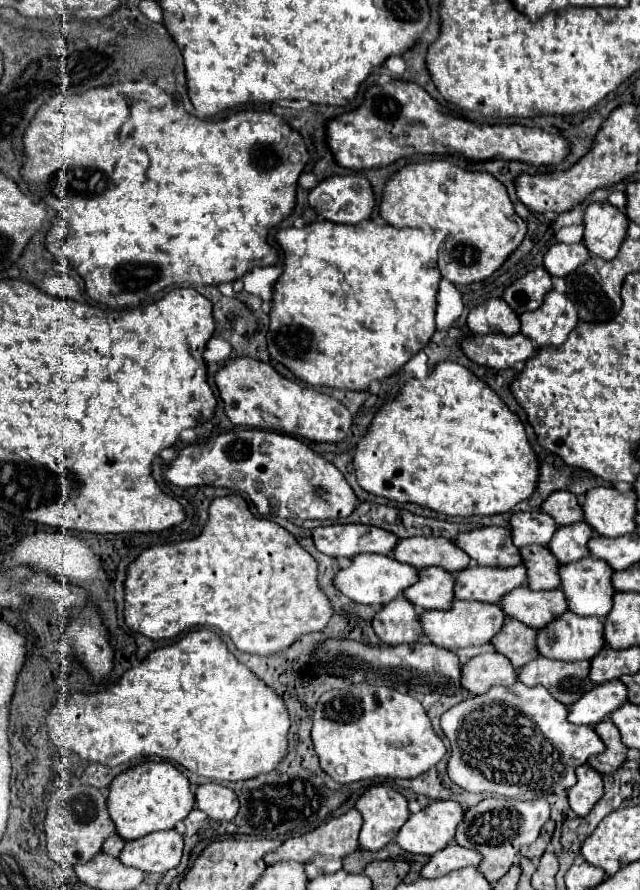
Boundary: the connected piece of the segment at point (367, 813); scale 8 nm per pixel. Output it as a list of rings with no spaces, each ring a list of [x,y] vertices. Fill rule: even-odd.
[[[386,784],[370,786],[358,798],[356,810],[364,820],[358,838],[364,850],[380,850],[392,842],[402,822],[406,822],[406,816],[410,816],[406,798]]]

